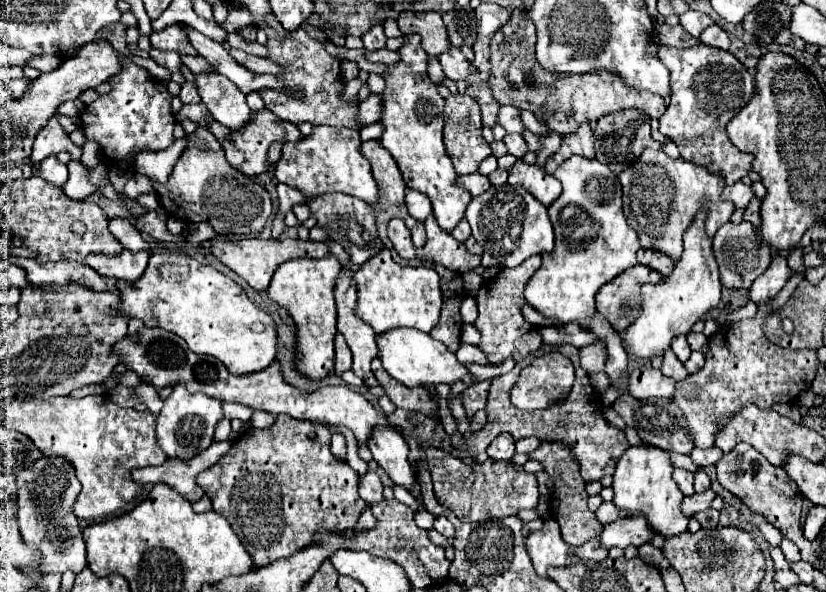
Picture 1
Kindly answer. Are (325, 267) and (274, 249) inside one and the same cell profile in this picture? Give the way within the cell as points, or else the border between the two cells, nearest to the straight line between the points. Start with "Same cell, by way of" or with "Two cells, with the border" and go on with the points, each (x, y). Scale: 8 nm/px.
Two cells, with the border (265, 291), (269, 288), (276, 270), (282, 264), (298, 258), (320, 259), (331, 255)

